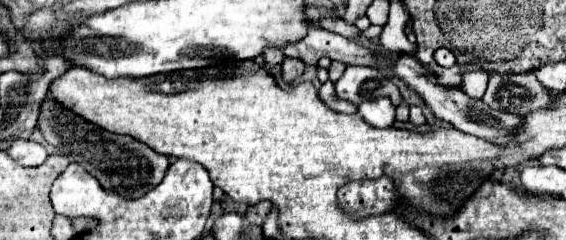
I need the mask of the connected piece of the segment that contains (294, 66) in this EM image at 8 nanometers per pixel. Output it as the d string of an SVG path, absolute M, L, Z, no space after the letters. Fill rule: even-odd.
M286 57L282 61L282 73L284 73L284 79L286 81L294 81L298 75L302 75L302 71L304 71L304 63L300 59Z

